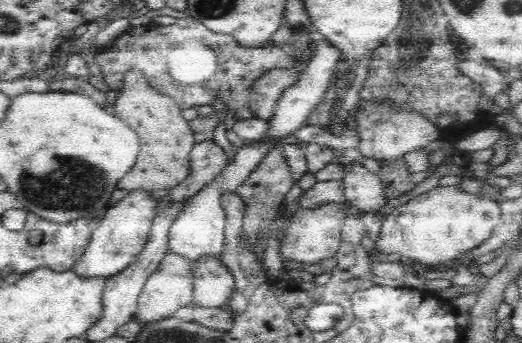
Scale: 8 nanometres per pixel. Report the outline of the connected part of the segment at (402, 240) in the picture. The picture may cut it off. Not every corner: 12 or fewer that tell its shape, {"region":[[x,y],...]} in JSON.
{"region":[[457,184],[384,217],[375,254],[454,260],[498,226],[499,200]]}

